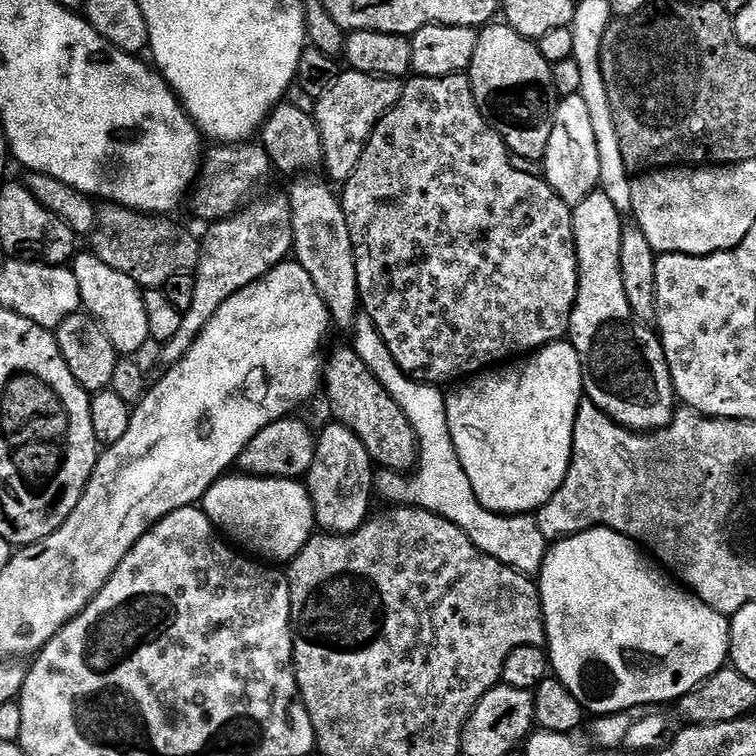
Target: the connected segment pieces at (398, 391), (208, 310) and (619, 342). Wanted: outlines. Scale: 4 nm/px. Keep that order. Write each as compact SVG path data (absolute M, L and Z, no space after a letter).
M357 315L356 322L350 329L350 335L352 335L351 347L355 348L358 358L366 362L370 374L374 374L378 382L382 382L390 398L398 402L416 435L418 467L407 477L408 481L398 478L397 473L393 471L381 471L374 480L379 495L381 492L384 496L401 496L404 499L401 501L405 505L438 514L457 524L476 546L492 557L498 558L503 564L517 571L530 572L530 569L533 571L544 552L543 547L540 548L541 534L536 527L530 528L530 524L522 514L491 512L478 503L450 438L444 405L445 393L439 392L441 389L437 385L414 380L401 370L398 362L394 362L386 342L382 342L382 334L378 334L370 317Z
M287 195L264 196L261 200L256 198L247 206L241 208L236 215L228 217L227 220L215 221L209 228L212 229L205 236L202 236L200 245L200 261L194 273L193 302L191 302L188 309L181 313L180 324L176 334L160 350L162 360L166 366L176 364L188 353L190 346L206 326L206 322L210 322L210 318L214 316L218 306L222 306L222 302L226 302L226 298L238 294L238 290L250 286L255 280L263 279L269 269L289 257L289 254L293 251L292 201Z
M604 190L591 192L582 203L572 208L572 233L576 243L576 266L580 273L576 304L572 307L568 323L567 339L574 346L584 371L588 386L583 395L592 392L587 403L594 405L616 423L633 431L651 431L667 427L677 407L676 389L672 387L672 375L668 359L655 331L647 332L645 325L634 322L625 291L622 290L622 266L620 265L620 236L622 221L616 204Z

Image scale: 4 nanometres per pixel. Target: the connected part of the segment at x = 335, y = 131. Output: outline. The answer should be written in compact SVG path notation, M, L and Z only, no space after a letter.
M344 70L315 101L314 119L320 131L324 162L323 171L328 171L329 181L343 182L358 166L364 146L376 129L376 124L400 101L402 84L391 76L371 76L365 72Z

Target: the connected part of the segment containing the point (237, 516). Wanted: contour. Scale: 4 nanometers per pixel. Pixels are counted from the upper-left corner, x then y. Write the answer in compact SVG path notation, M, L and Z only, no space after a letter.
M222 475L204 494L202 510L209 522L233 545L261 561L293 560L314 534L316 524L312 495L307 487L301 481L299 484L293 478L282 476L232 475Z

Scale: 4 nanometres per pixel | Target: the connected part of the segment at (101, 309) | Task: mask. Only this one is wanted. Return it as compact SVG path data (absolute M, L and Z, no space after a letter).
M91 250L81 251L72 257L70 267L74 278L78 278L80 303L83 311L100 323L102 330L106 330L106 338L110 338L117 353L136 354L144 343L149 343L148 327L146 326L146 306L144 292L139 284L134 282L122 270L114 270L102 258Z

